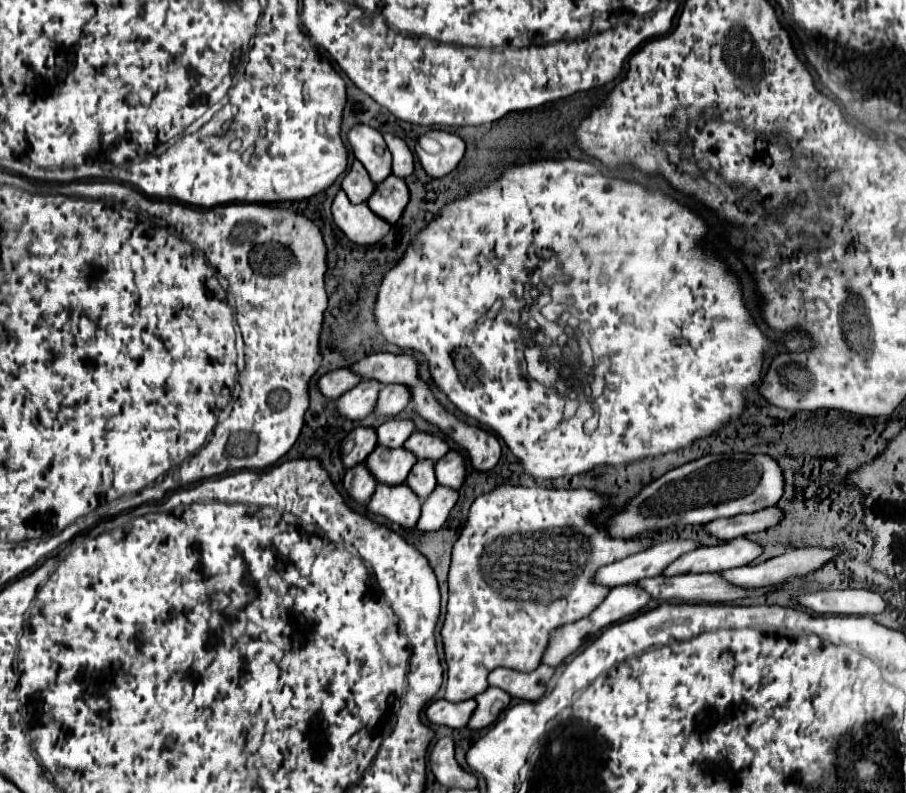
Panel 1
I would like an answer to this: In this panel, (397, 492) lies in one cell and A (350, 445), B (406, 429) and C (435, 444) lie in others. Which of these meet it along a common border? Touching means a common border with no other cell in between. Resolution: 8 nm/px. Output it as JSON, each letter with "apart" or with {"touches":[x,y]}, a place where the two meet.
{"A":"apart","B":"apart","C":"apart"}

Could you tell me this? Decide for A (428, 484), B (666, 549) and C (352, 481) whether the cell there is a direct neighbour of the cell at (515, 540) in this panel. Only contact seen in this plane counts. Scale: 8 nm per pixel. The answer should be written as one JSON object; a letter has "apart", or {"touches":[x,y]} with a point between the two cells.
{"A":"apart","B":{"touches":[615,562]},"C":"apart"}

